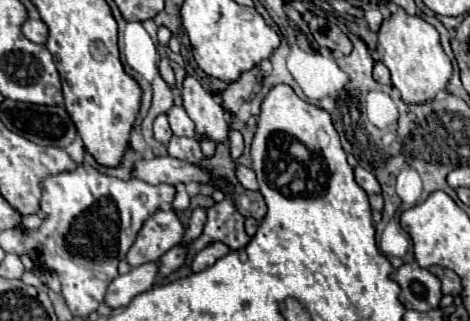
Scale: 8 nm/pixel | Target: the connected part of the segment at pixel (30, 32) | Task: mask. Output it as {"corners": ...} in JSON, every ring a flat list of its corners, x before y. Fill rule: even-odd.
{"corners":[[28,17,28,19,22,23,22,35,24,35,26,39,30,39,32,43,46,43,48,27,46,27,40,19]]}

